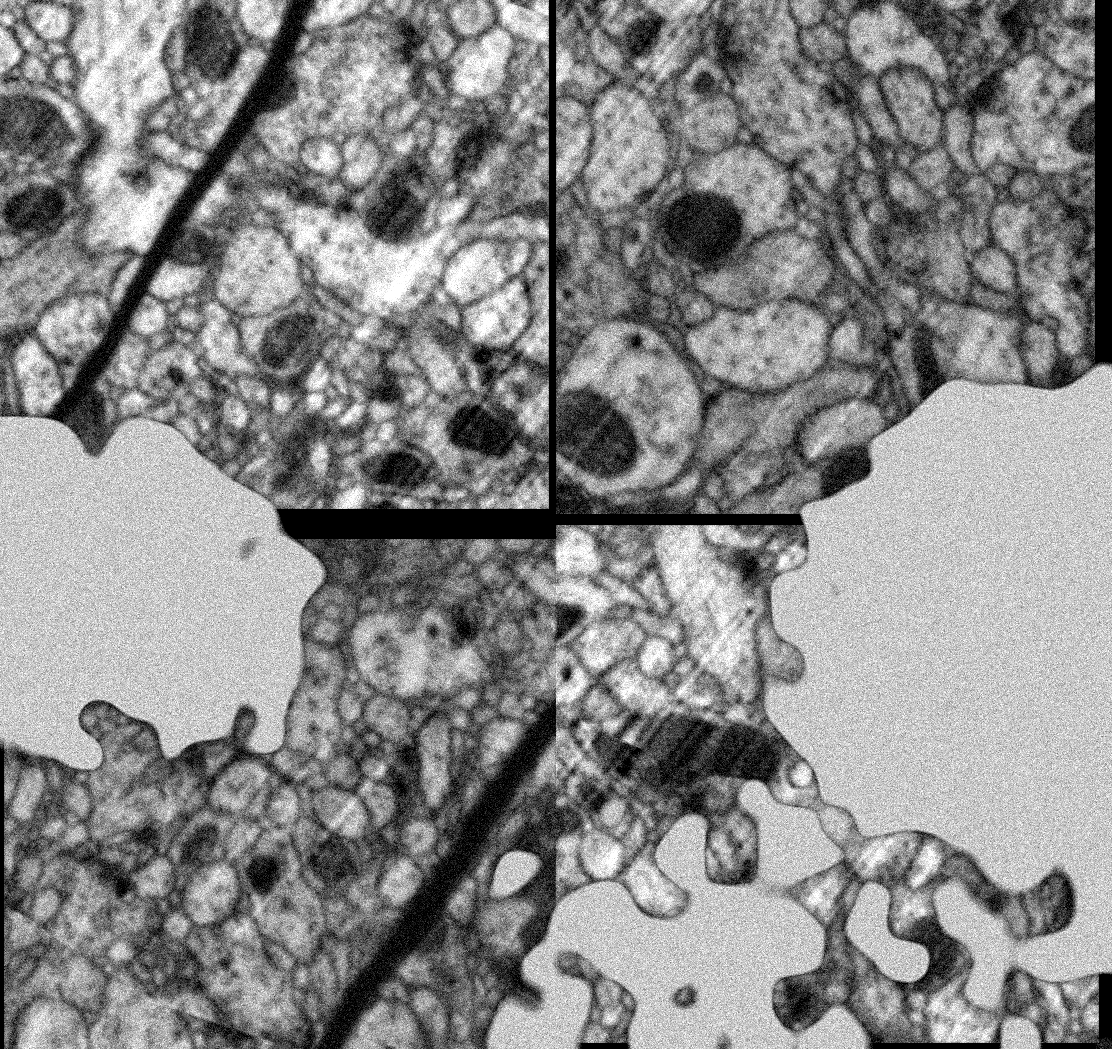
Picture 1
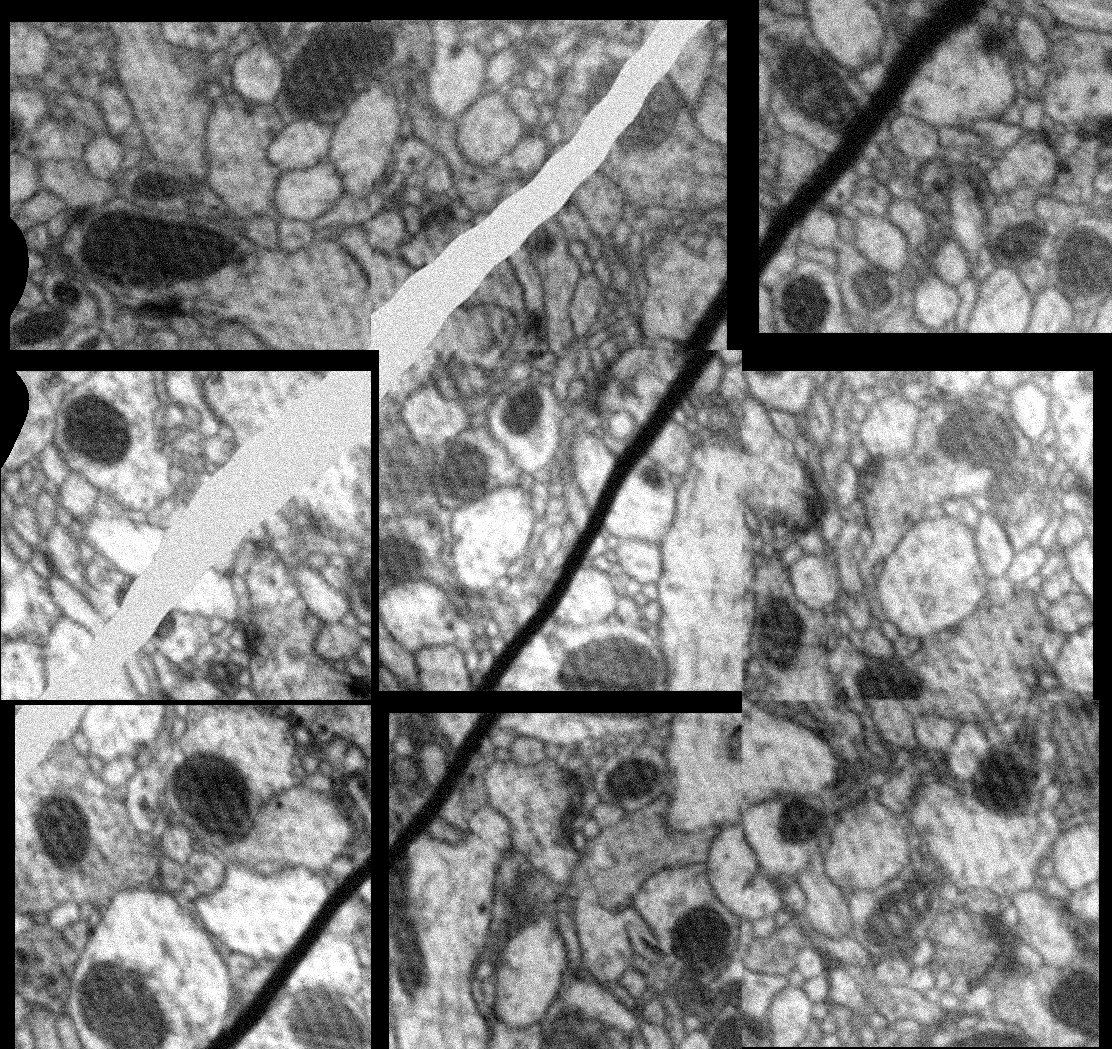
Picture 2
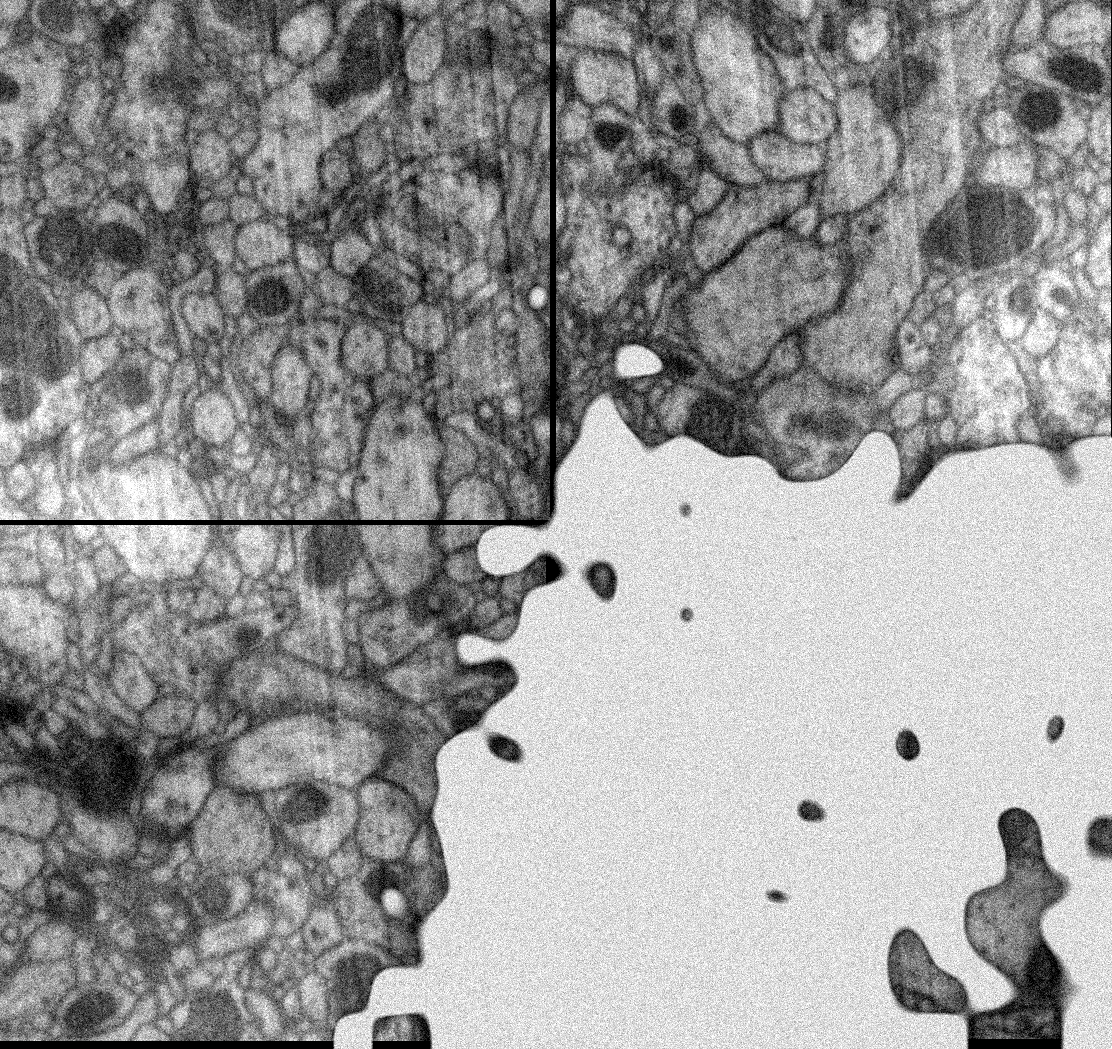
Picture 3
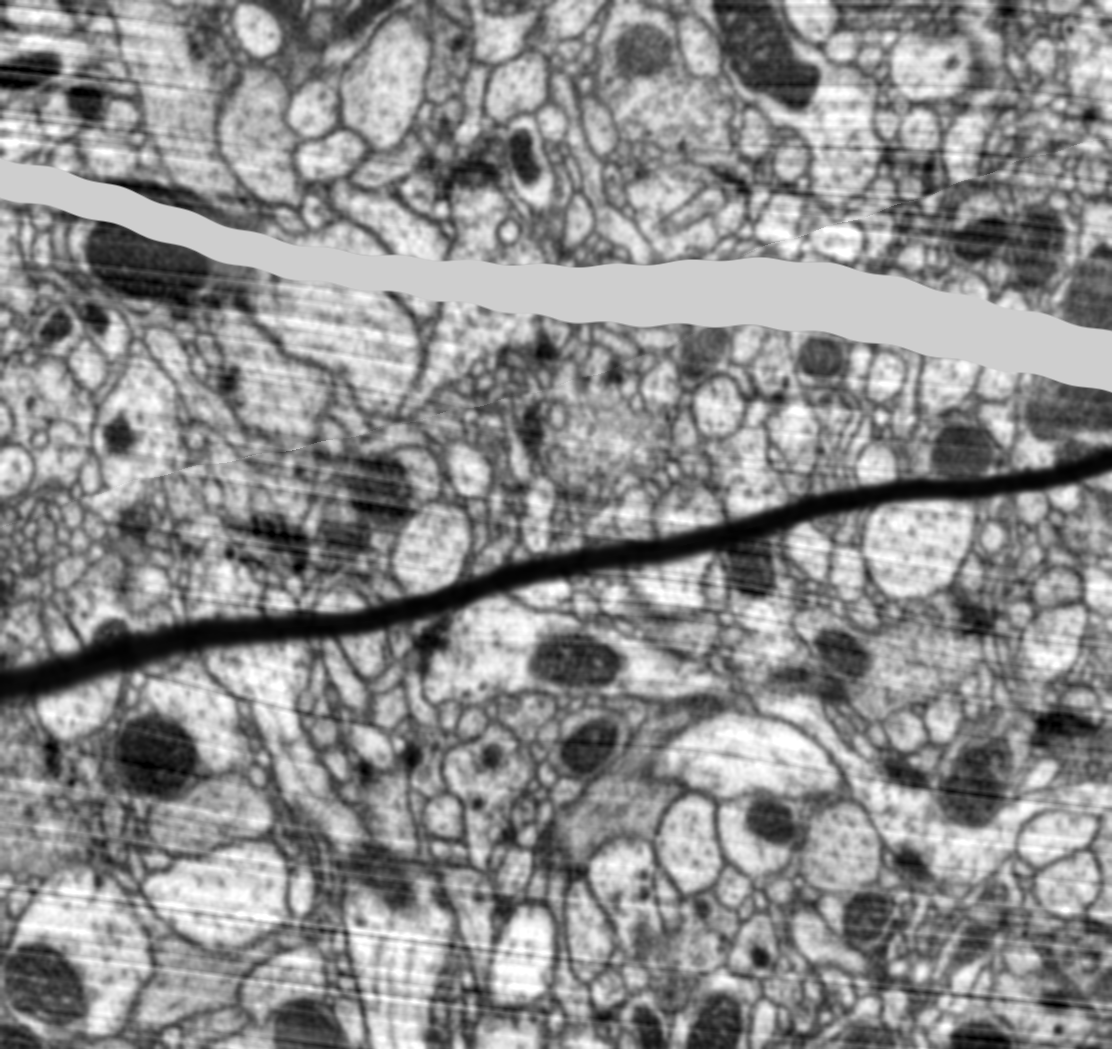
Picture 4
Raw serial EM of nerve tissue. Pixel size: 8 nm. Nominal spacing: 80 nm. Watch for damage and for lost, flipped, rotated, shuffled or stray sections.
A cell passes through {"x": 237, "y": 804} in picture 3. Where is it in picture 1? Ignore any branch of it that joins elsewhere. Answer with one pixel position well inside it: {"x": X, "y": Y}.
{"x": 258, "y": 272}

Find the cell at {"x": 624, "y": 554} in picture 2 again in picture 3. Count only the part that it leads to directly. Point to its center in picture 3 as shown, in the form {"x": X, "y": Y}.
{"x": 467, "y": 566}

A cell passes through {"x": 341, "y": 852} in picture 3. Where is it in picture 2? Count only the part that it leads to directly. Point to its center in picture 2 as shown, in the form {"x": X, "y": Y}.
{"x": 762, "y": 898}

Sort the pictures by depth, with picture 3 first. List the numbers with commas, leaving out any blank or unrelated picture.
3, 4, 1, 2

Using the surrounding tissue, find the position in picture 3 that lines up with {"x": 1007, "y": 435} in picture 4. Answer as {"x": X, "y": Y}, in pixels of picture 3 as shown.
{"x": 83, "y": 374}

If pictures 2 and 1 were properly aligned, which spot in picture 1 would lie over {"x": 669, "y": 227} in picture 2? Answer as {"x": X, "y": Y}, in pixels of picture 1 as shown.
{"x": 116, "y": 726}

